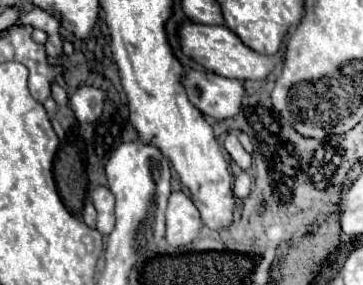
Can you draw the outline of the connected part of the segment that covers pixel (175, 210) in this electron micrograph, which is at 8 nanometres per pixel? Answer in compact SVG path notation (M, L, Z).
M173 191L167 207L167 243L183 247L199 235L199 211L183 191Z

